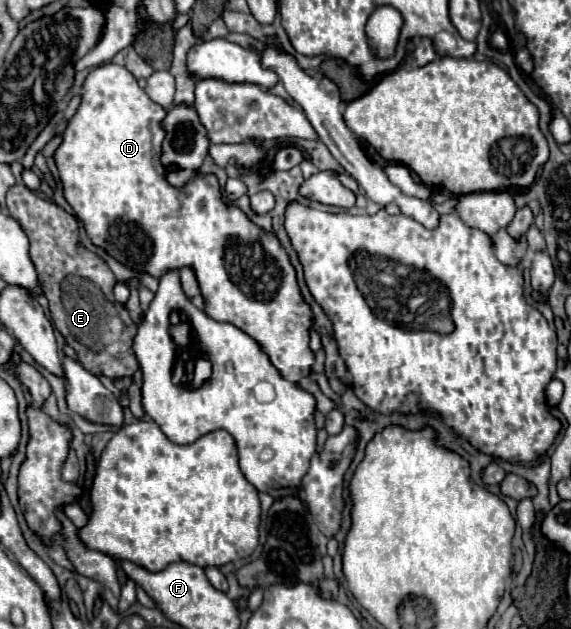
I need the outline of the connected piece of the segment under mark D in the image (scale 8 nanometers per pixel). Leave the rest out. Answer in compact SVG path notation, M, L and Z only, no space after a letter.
M114 63L94 67L82 85L82 103L70 119L64 141L54 155L66 201L82 219L92 243L106 249L120 263L154 277L160 277L168 269L190 265L200 283L208 317L230 323L250 335L284 379L296 383L308 377L314 363L314 353L308 347L312 311L298 291L296 273L286 251L274 233L262 231L240 209L222 201L222 191L214 175L198 175L180 189L166 183L164 167L160 165L160 121L164 115L166 109L150 101L128 69Z

